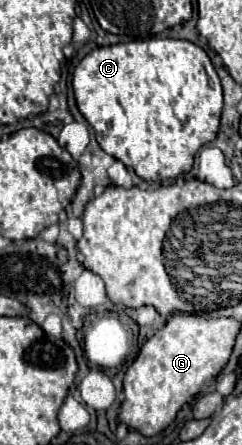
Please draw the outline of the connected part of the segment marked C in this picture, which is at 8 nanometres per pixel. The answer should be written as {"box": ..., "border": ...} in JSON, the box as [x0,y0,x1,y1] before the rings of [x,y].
{"box":[74,36,222,181],"border":[[[161,36],[136,39],[128,43],[98,47],[88,53],[74,71],[74,95],[80,113],[96,131],[100,147],[134,169],[138,177],[146,181],[174,179],[188,173],[194,163],[196,151],[214,141],[220,115],[222,115],[222,87],[220,77],[208,57],[208,53],[186,39]]]}

